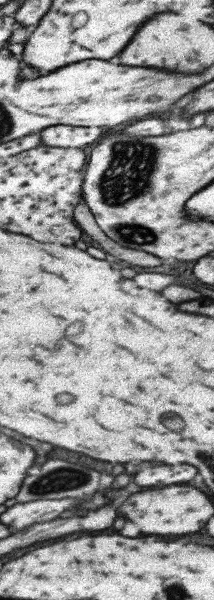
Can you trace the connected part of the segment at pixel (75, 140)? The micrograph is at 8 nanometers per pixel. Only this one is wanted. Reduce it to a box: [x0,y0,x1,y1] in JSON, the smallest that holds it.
[40,125,106,148]

